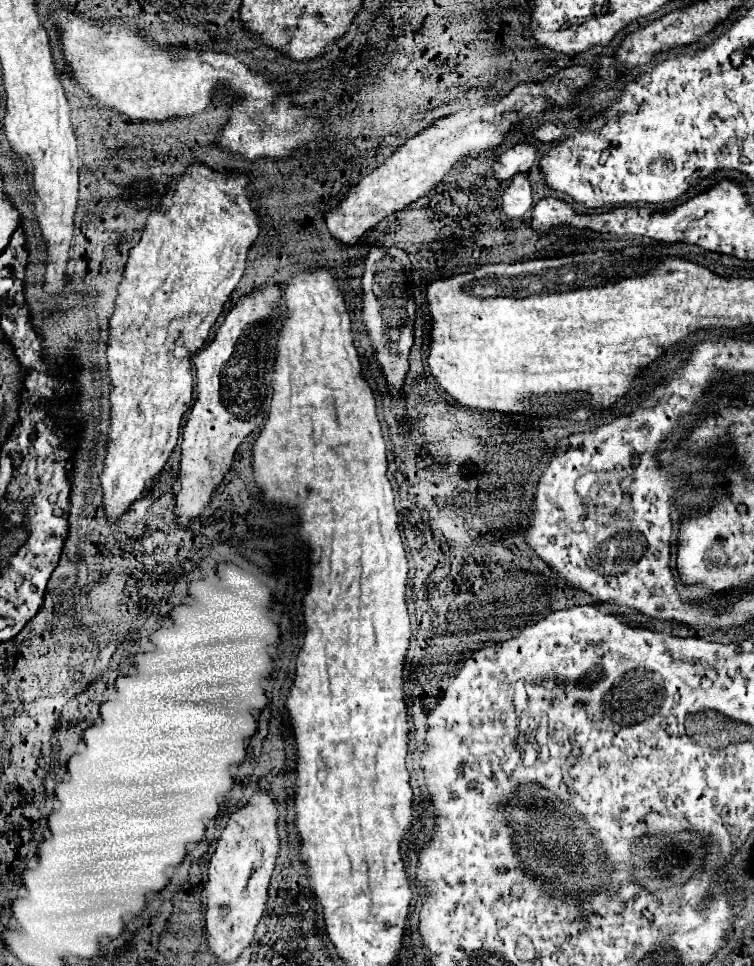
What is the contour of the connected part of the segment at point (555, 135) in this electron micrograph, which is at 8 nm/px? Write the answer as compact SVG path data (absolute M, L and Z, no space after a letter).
M546 122L546 124L542 124L540 128L536 128L536 130L532 132L532 136L534 136L536 140L542 140L542 142L552 142L552 140L560 140L560 138L562 138L562 130L560 130L556 124Z

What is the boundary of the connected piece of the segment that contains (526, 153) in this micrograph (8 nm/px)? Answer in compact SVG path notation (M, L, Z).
M520 142L508 148L496 162L494 162L494 176L502 180L510 180L518 172L528 172L536 156L536 146Z

